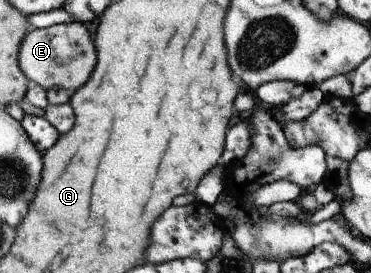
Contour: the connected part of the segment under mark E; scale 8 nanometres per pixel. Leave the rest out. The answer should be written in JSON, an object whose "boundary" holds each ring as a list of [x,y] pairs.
{"boundary":[[[73,21],[72,23],[61,23],[44,29],[27,31],[20,42],[17,60],[21,72],[31,84],[42,86],[45,90],[51,87],[61,87],[71,93],[89,78],[89,74],[95,66],[95,50],[93,50],[93,42],[91,42],[83,23]]]}

